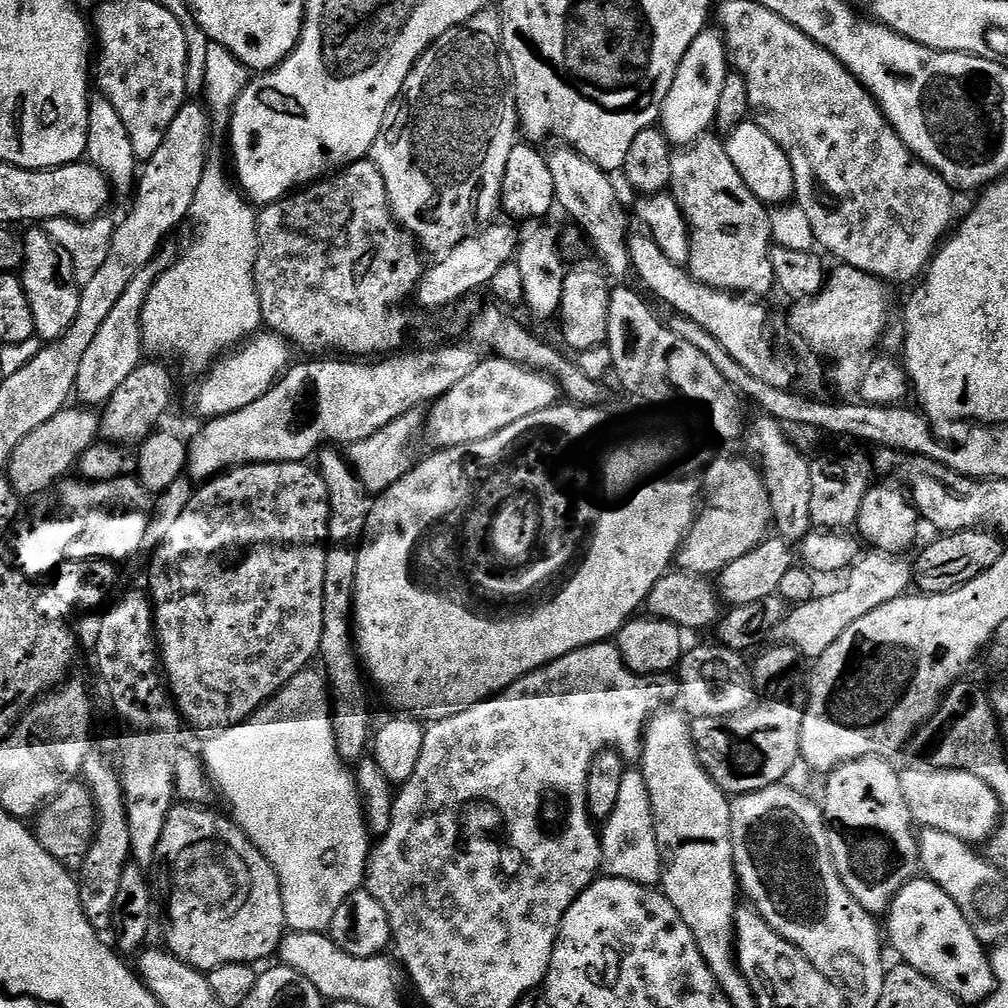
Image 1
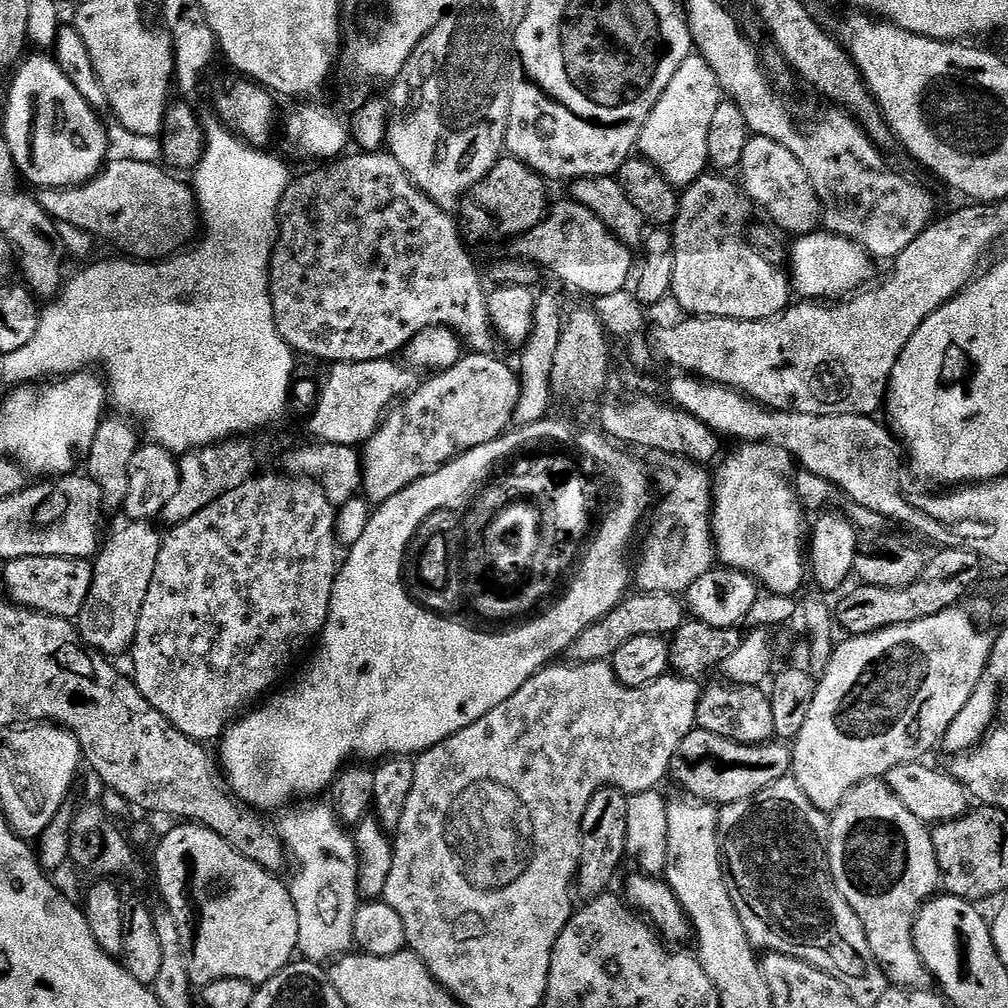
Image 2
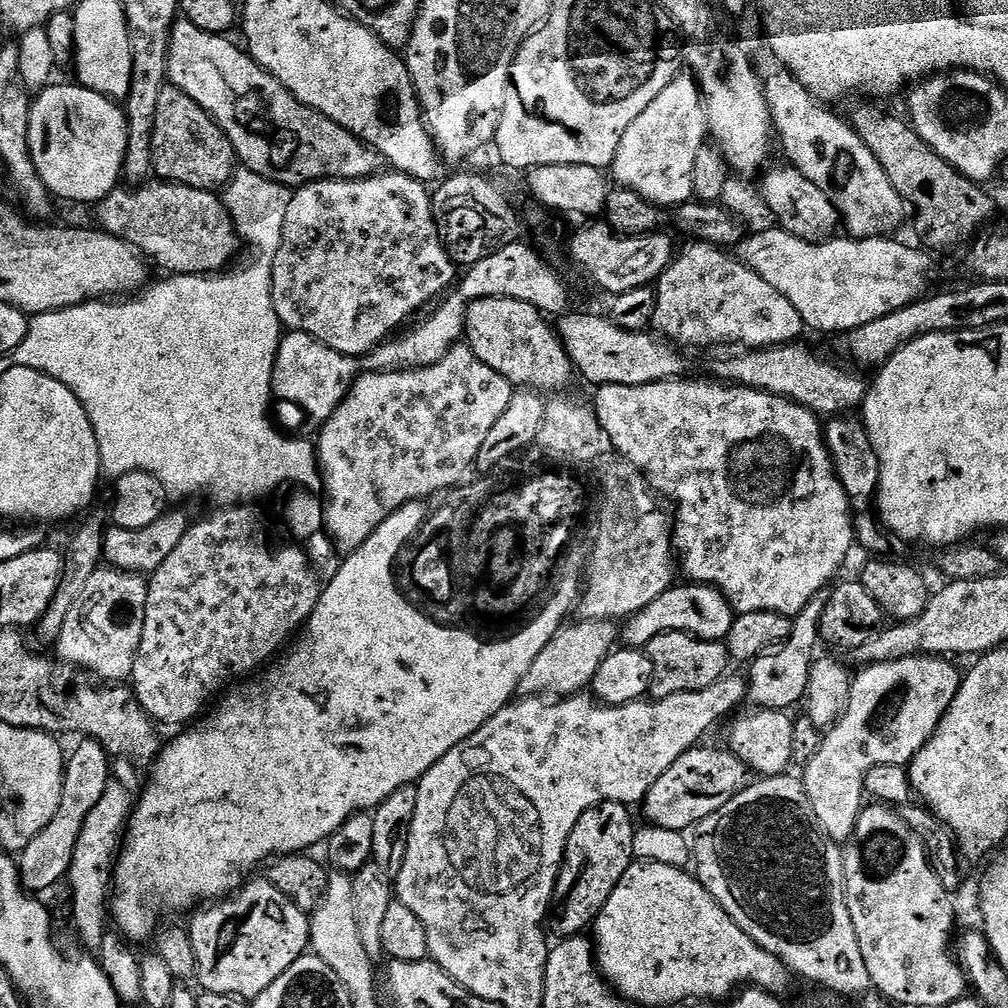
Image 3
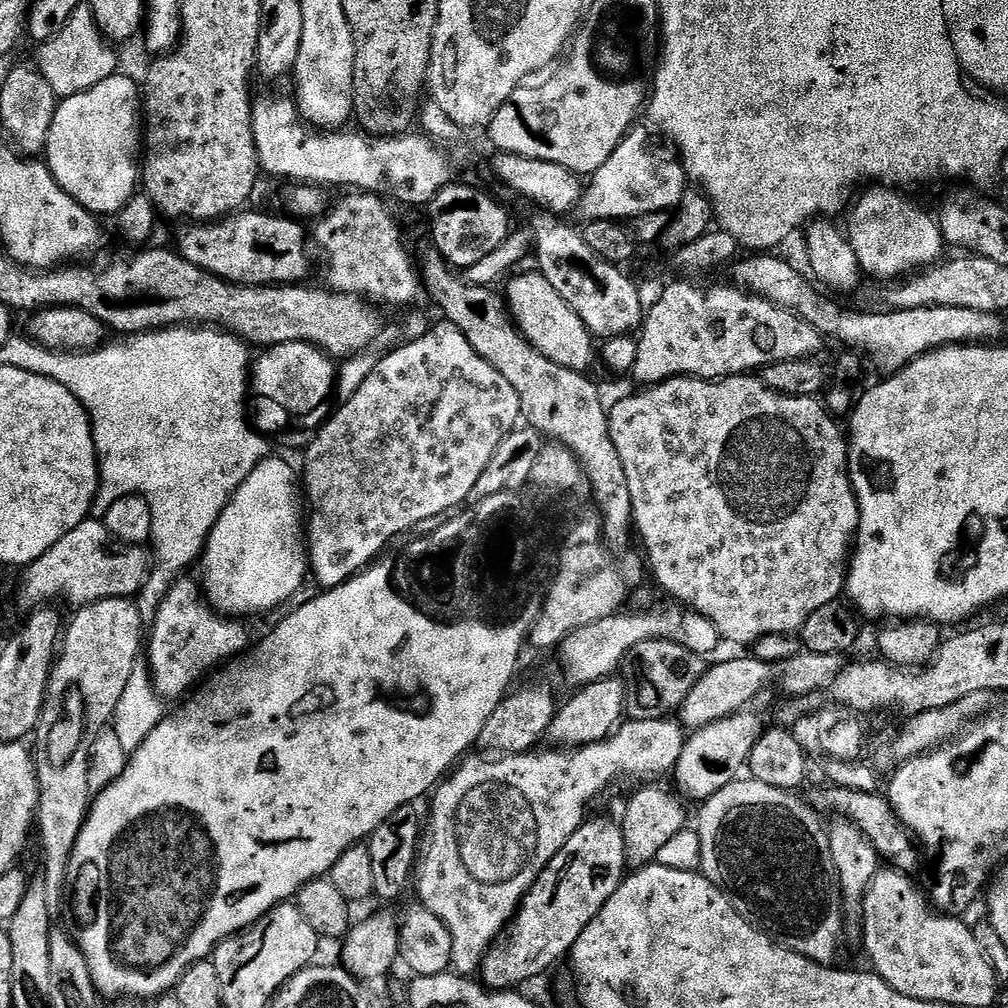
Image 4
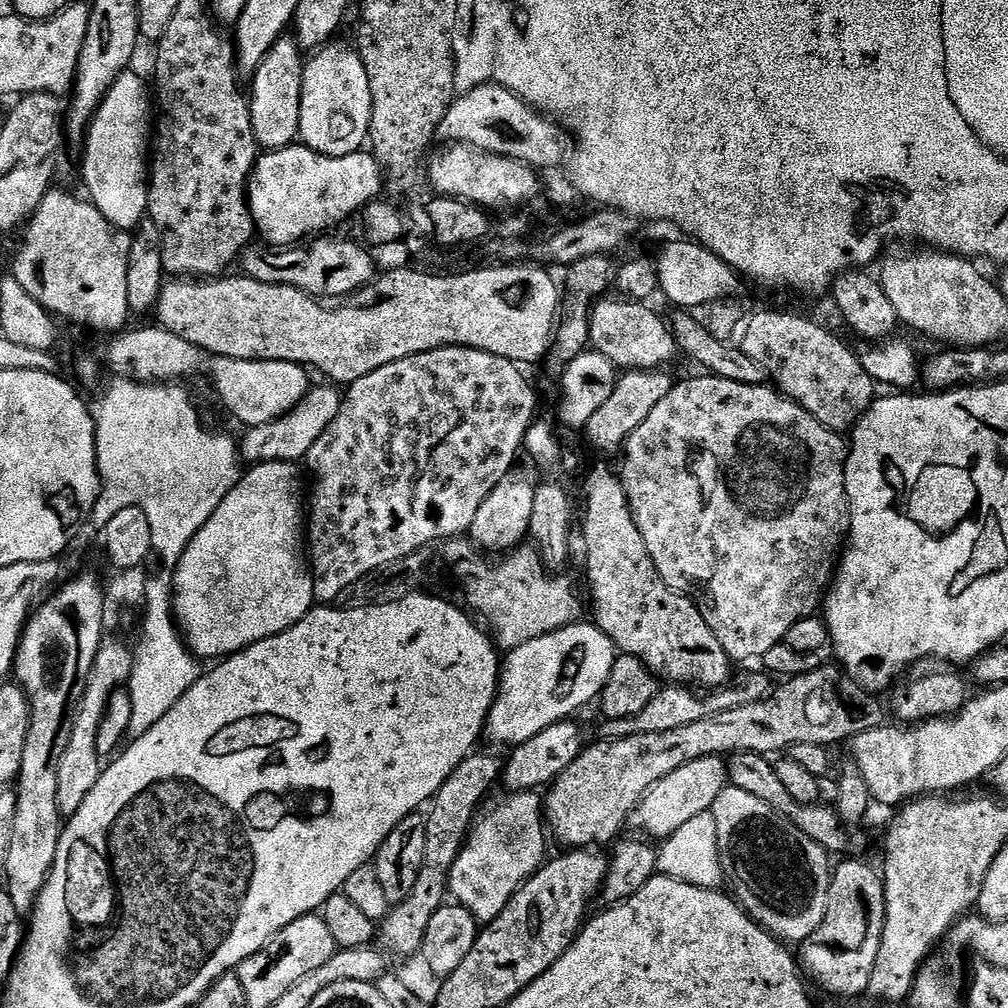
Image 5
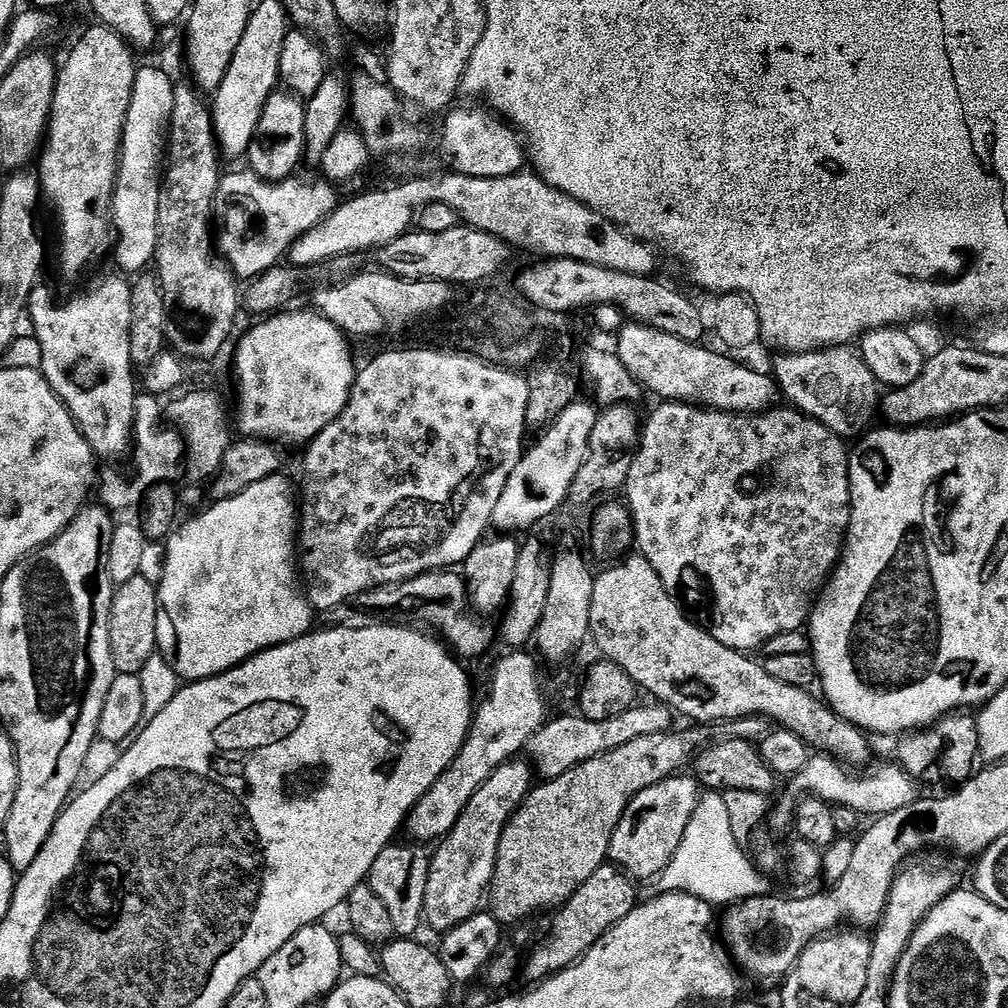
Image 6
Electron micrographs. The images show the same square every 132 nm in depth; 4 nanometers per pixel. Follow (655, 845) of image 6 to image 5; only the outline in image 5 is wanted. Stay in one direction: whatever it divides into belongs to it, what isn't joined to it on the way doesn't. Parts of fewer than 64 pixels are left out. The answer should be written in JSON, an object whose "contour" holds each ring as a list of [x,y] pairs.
{"contour":[[[711,756],[698,758],[698,762],[686,762],[686,766],[678,766],[674,774],[666,774],[666,778],[657,782],[640,799],[635,810],[628,815],[628,824],[640,831],[637,833],[653,841],[663,842],[674,834],[674,830],[690,822],[690,818],[698,818],[698,814],[711,812],[712,804],[727,784],[728,766],[721,757]]]}

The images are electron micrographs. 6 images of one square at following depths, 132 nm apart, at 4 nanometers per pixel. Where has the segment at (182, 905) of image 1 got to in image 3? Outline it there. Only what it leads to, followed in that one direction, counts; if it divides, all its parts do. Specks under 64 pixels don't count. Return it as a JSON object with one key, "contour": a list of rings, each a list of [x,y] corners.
{"contour":[[[267,878],[250,880],[235,895],[229,894],[215,902],[205,903],[191,913],[192,925],[187,925],[186,931],[196,963],[194,980],[205,992],[254,998],[262,994],[262,990],[266,990],[266,986],[270,986],[270,982],[282,975],[299,956],[309,951],[309,913],[294,906],[294,902],[290,902],[290,898],[286,898],[286,894],[282,894],[282,890],[275,888]]]}

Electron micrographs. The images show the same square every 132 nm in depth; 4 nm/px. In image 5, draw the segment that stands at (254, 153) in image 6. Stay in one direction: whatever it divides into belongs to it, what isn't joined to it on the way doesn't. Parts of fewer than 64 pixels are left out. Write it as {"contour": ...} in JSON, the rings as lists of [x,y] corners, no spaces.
{"contour":[[[291,35],[280,37],[270,52],[262,58],[255,76],[251,77],[250,107],[252,110],[252,129],[256,143],[261,149],[286,148],[297,143],[300,134],[300,107],[302,106],[302,78],[305,61],[300,60],[302,49]]]}

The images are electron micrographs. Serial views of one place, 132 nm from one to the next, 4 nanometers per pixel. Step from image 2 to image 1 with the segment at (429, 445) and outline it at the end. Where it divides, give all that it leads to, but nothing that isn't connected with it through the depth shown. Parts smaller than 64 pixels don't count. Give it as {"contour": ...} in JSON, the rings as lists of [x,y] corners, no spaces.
{"contour":[[[481,359],[480,364],[474,366],[474,370],[470,370],[470,374],[462,378],[462,382],[458,382],[458,386],[446,390],[446,394],[431,405],[426,416],[426,440],[427,443],[429,440],[433,444],[433,449],[466,446],[470,442],[478,442],[491,436],[499,437],[506,430],[506,426],[514,426],[518,418],[528,418],[530,414],[540,412],[543,408],[550,408],[561,399],[560,385],[549,373],[527,368],[509,360],[491,359]]]}

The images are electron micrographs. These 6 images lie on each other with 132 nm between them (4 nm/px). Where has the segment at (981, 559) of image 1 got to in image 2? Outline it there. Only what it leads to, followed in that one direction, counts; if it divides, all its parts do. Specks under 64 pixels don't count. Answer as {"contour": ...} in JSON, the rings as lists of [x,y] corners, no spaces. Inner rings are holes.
{"contour":[[[940,548],[924,562],[922,574],[904,588],[883,588],[861,583],[853,592],[845,591],[840,605],[835,605],[835,623],[845,628],[848,636],[861,636],[889,628],[894,624],[916,622],[918,618],[930,618],[947,608],[957,607],[960,599],[971,590],[980,576],[982,561],[977,552],[969,548]],[[848,592],[848,593],[847,593]]]}

